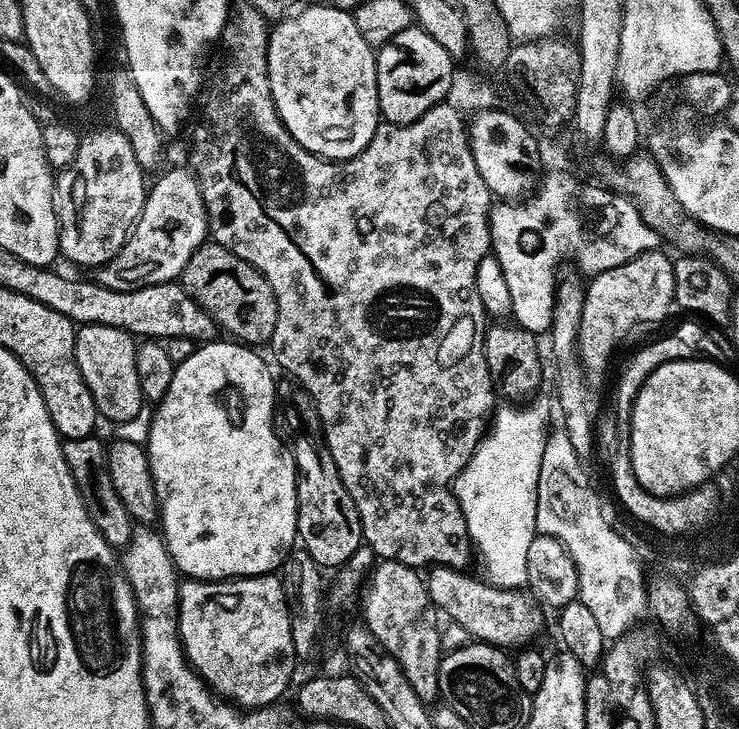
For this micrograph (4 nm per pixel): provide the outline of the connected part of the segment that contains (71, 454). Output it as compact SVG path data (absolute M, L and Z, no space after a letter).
M93 434L86 438L64 440L64 453L66 462L76 479L76 485L80 487L80 493L84 495L84 499L88 503L88 513L92 521L113 548L122 550L132 537L134 521L132 515L126 510L122 498L118 498L118 490L114 488L114 481L110 478L108 444L100 441L98 437L99 435Z

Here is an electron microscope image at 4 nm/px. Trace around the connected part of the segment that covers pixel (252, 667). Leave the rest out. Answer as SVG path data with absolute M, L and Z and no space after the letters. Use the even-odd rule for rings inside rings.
M276 574L266 576L242 576L234 580L193 580L185 579L180 585L180 601L178 602L178 630L180 631L180 645L184 647L184 656L192 668L204 679L204 683L216 693L217 696L233 703L241 710L255 710L266 708L277 703L276 700L288 688L292 675L296 672L298 661L294 650L292 637L292 613L286 585Z

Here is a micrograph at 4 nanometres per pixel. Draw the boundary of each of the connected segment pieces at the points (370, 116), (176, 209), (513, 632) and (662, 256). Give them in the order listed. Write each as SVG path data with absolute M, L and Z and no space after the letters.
M331 2L301 7L283 17L269 31L268 81L274 106L288 133L302 147L323 160L349 160L362 154L382 123L376 52L368 45L366 38L362 38L352 12L347 8L336 8Z
M188 166L163 172L155 177L157 180L153 184L151 181L142 214L122 250L110 262L95 269L96 283L110 290L138 290L179 281L186 262L190 262L194 253L209 239L208 211L196 173Z
M432 566L427 569L428 597L441 613L448 615L451 623L463 626L469 637L497 646L524 646L544 628L545 609L541 607L531 591L519 588L496 588L483 579L475 580L459 568Z
M664 250L647 252L622 266L614 266L605 272L597 272L587 281L585 305L582 306L581 324L578 326L576 350L580 364L600 364L616 348L616 343L631 330L635 324L652 324L660 320L668 311L673 311L676 295L674 294L674 260Z

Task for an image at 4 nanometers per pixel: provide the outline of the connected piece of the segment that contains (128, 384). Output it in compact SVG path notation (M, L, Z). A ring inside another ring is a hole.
M82 324L76 330L76 361L96 403L96 411L113 425L134 418L146 404L138 386L137 341L132 333L101 324Z

